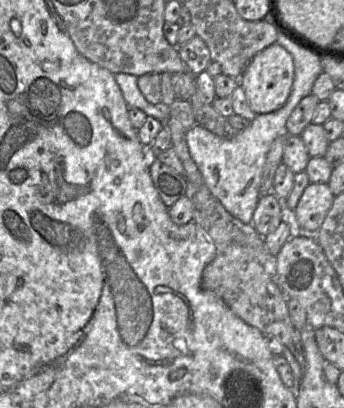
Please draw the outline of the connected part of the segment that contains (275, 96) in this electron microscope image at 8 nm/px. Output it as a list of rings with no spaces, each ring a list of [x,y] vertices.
[[[274,43],[253,57],[239,78],[239,85],[244,90],[251,110],[258,115],[271,113],[283,107],[291,93],[293,80],[292,55],[285,48]]]

